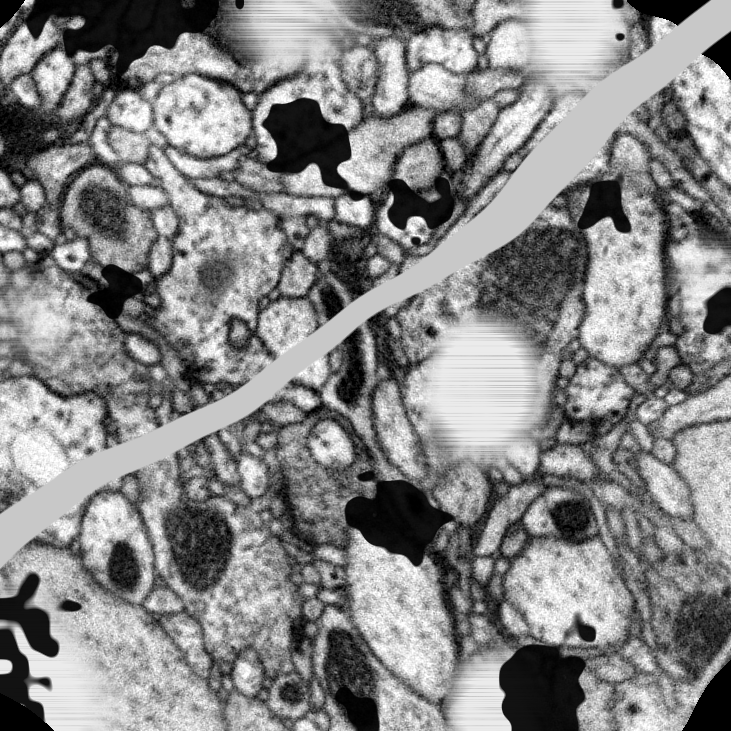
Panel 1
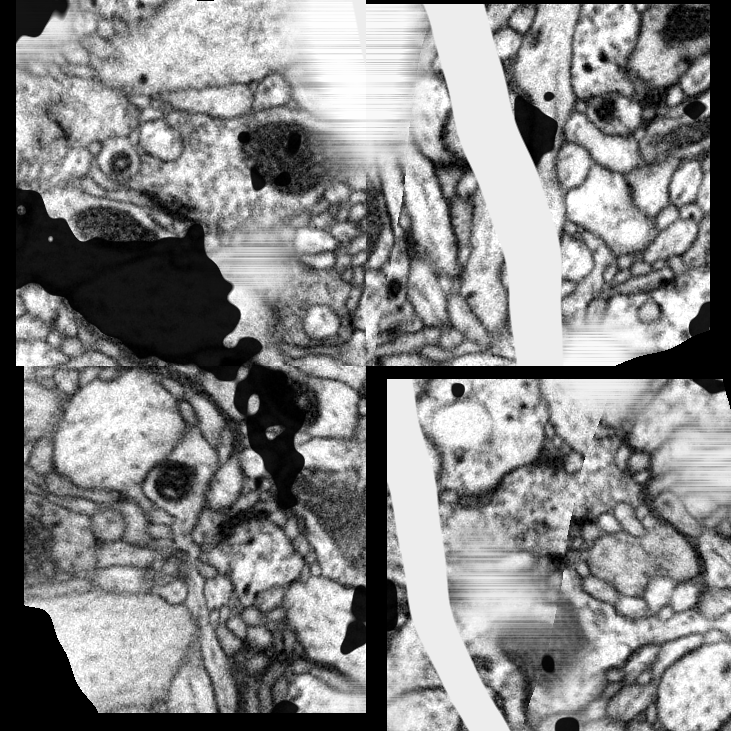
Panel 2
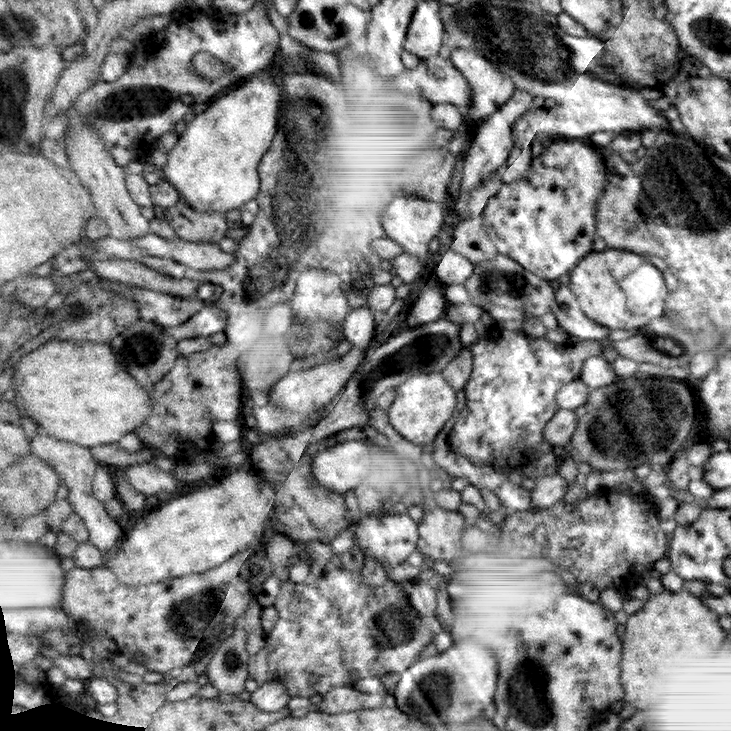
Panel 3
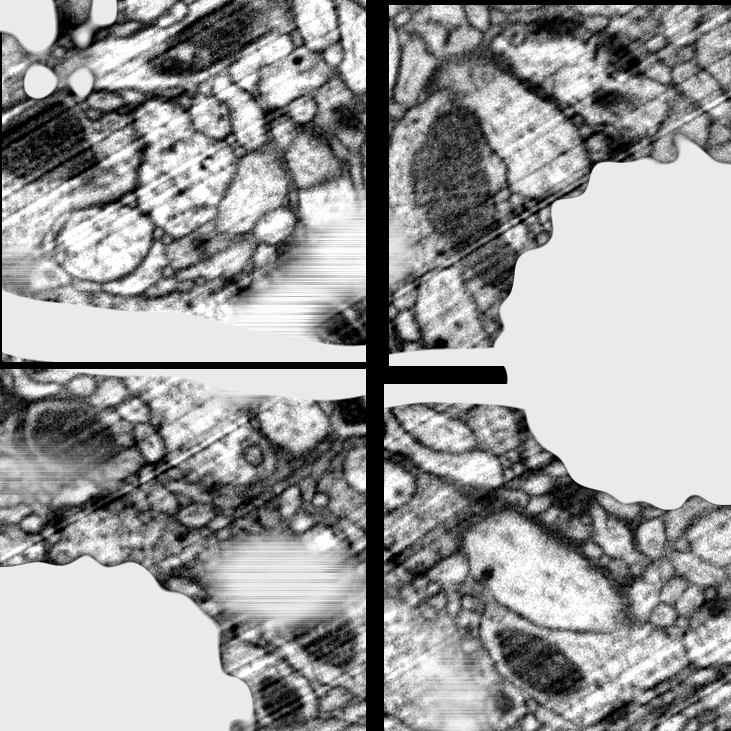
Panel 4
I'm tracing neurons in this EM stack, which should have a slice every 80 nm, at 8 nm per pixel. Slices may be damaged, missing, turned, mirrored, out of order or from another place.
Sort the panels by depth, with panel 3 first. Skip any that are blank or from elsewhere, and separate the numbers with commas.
3, 4, 1, 2

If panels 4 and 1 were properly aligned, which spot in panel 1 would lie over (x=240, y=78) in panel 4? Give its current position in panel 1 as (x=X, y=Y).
(x=408, y=60)

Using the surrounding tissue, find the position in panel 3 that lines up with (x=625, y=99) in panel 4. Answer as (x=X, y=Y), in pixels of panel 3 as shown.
(x=141, y=100)

